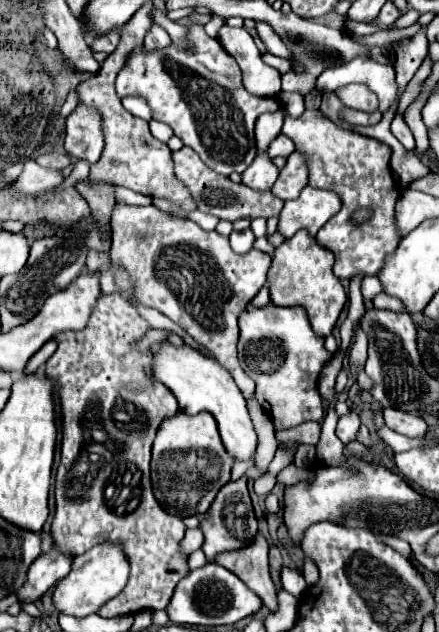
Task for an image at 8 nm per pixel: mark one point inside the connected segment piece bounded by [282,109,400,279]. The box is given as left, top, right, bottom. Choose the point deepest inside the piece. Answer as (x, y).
(357, 168)

